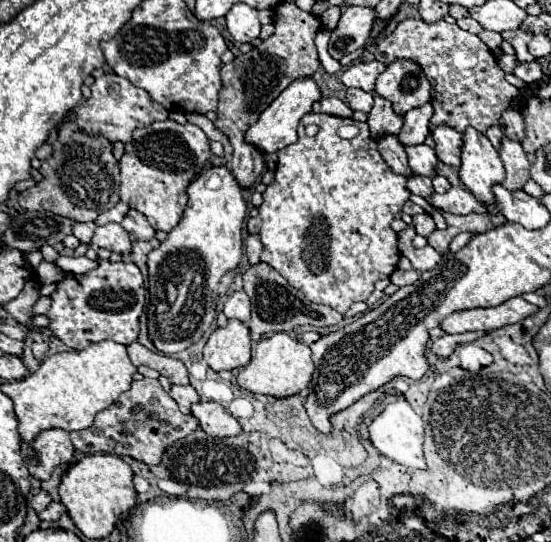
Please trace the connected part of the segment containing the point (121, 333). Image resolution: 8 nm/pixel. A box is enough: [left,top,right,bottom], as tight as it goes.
[47,260,145,350]

